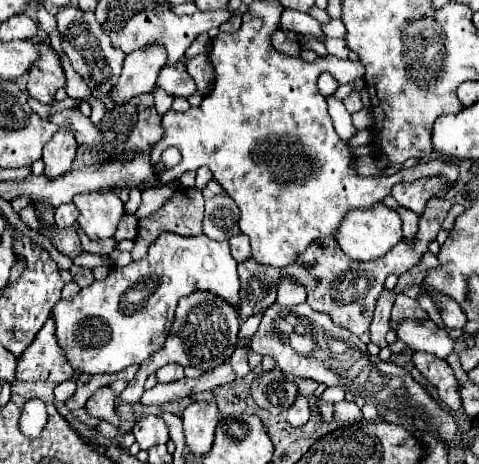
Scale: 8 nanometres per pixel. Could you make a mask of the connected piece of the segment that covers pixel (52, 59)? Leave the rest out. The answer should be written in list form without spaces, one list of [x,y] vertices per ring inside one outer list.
[[[42,42],[40,56],[28,74],[28,94],[42,104],[50,104],[54,102],[56,90],[62,88],[64,84],[66,74],[60,64],[60,56],[48,42]]]

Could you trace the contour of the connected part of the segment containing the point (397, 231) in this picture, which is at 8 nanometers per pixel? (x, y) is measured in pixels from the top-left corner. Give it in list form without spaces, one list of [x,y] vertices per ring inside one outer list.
[[[382,202],[364,208],[364,210],[350,210],[344,220],[342,226],[338,226],[336,232],[336,240],[338,246],[342,248],[342,252],[354,260],[376,260],[380,256],[384,256],[394,244],[398,244],[402,240],[402,220],[398,216],[396,210],[384,206]]]

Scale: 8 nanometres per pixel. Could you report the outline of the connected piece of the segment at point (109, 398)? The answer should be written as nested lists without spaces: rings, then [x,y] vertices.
[[[98,388],[86,402],[86,410],[90,416],[98,418],[98,420],[106,420],[114,426],[118,426],[120,418],[116,416],[116,410],[114,410],[114,392],[110,388]]]

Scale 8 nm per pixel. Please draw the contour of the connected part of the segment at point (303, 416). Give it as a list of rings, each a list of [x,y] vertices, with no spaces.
[[[300,394],[300,396],[296,398],[296,402],[286,410],[286,416],[288,416],[288,422],[290,422],[294,428],[304,426],[304,424],[310,420],[310,416],[312,416],[312,408],[310,408],[310,404],[308,404],[308,398],[306,398],[304,394]]]

